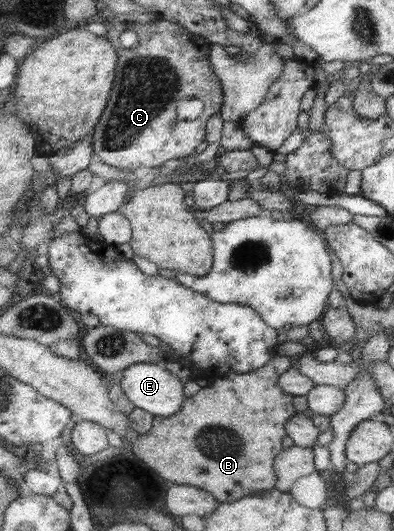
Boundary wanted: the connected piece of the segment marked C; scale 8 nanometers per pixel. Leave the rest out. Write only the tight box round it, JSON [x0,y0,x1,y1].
[94,16,224,170]

